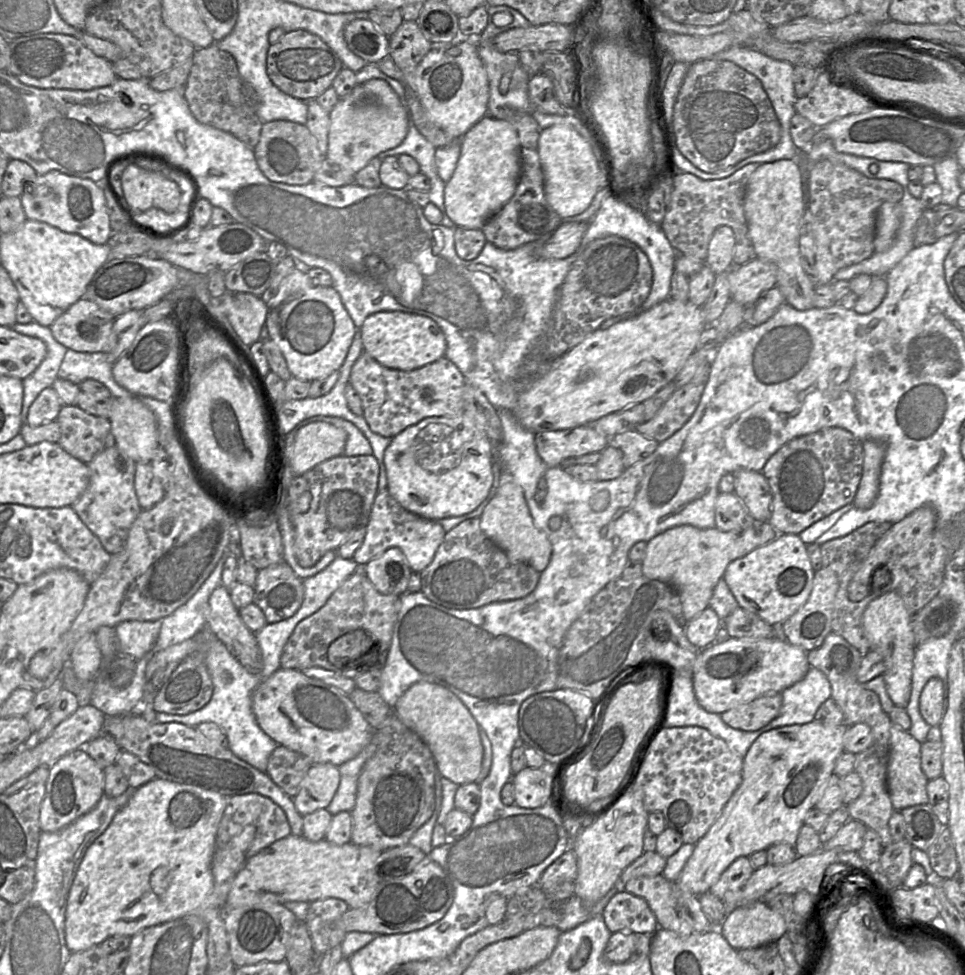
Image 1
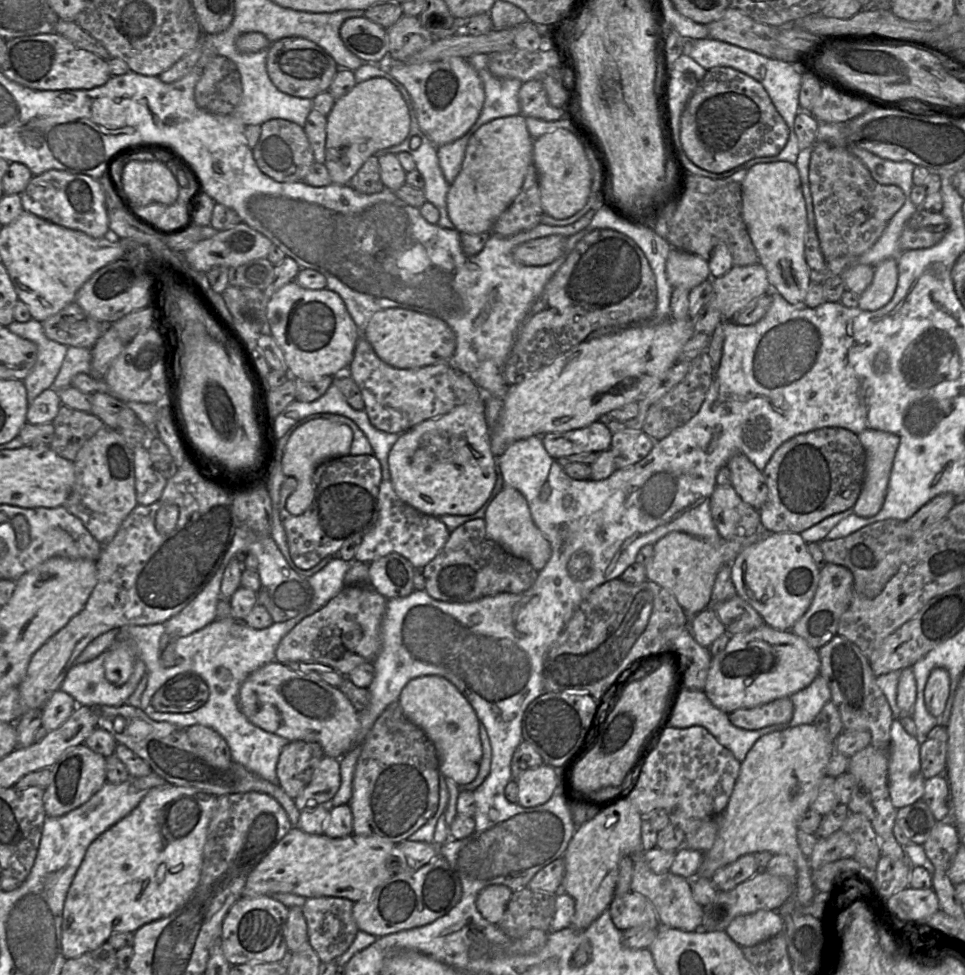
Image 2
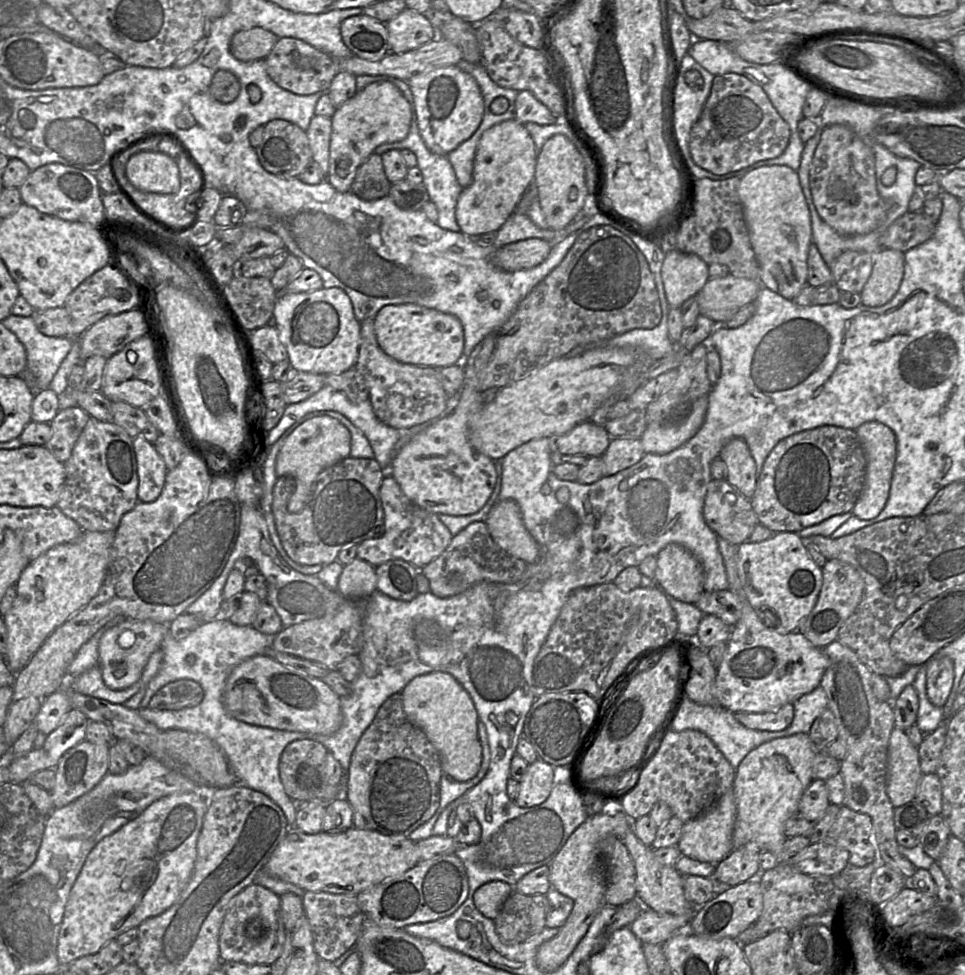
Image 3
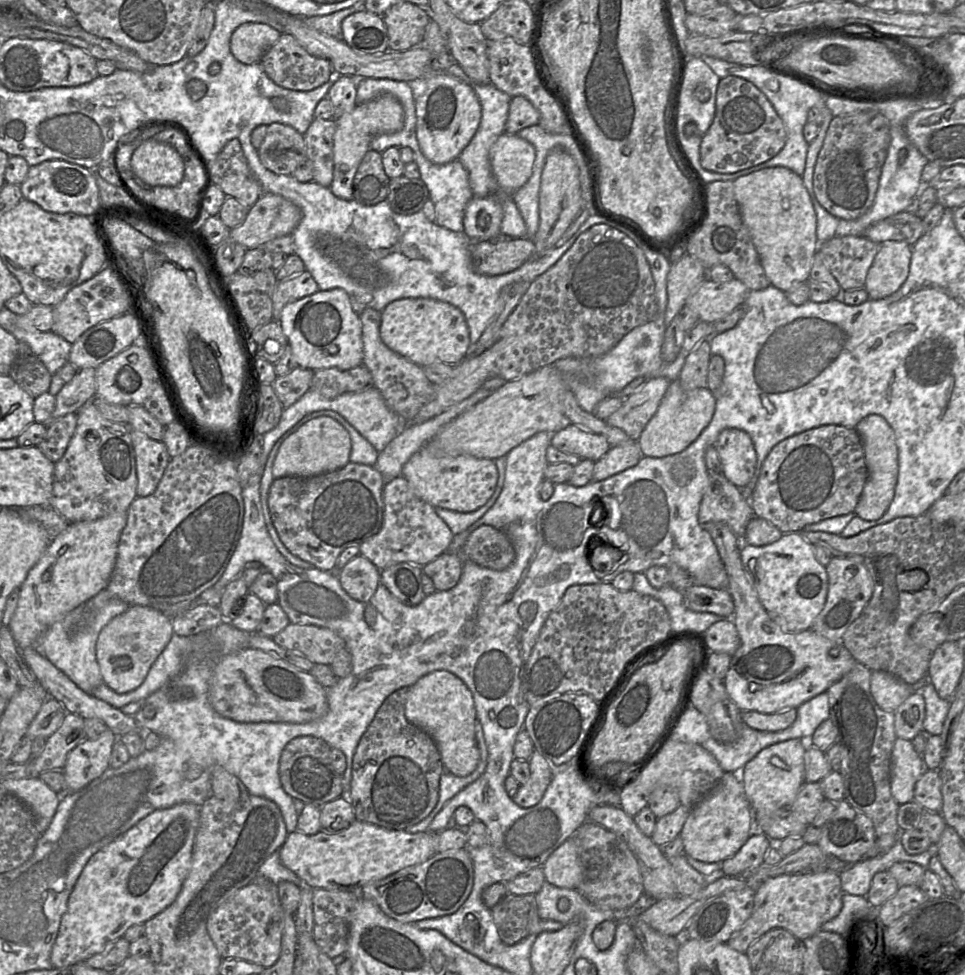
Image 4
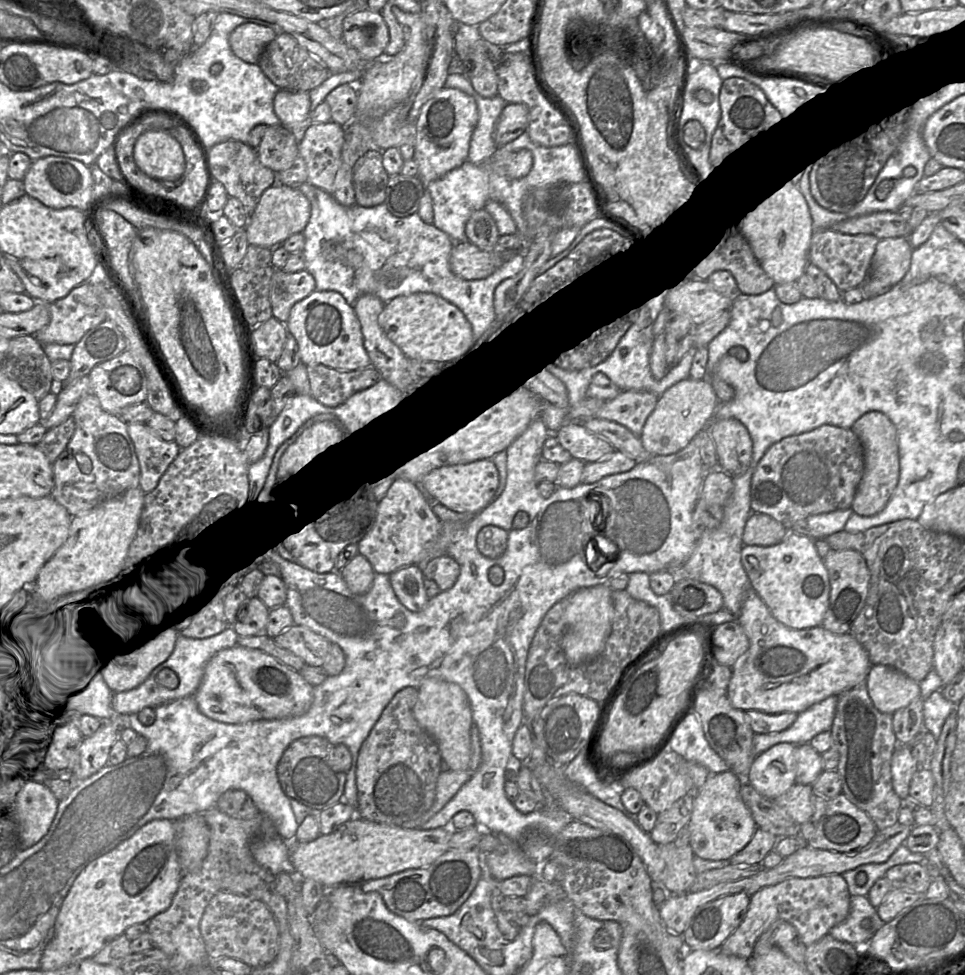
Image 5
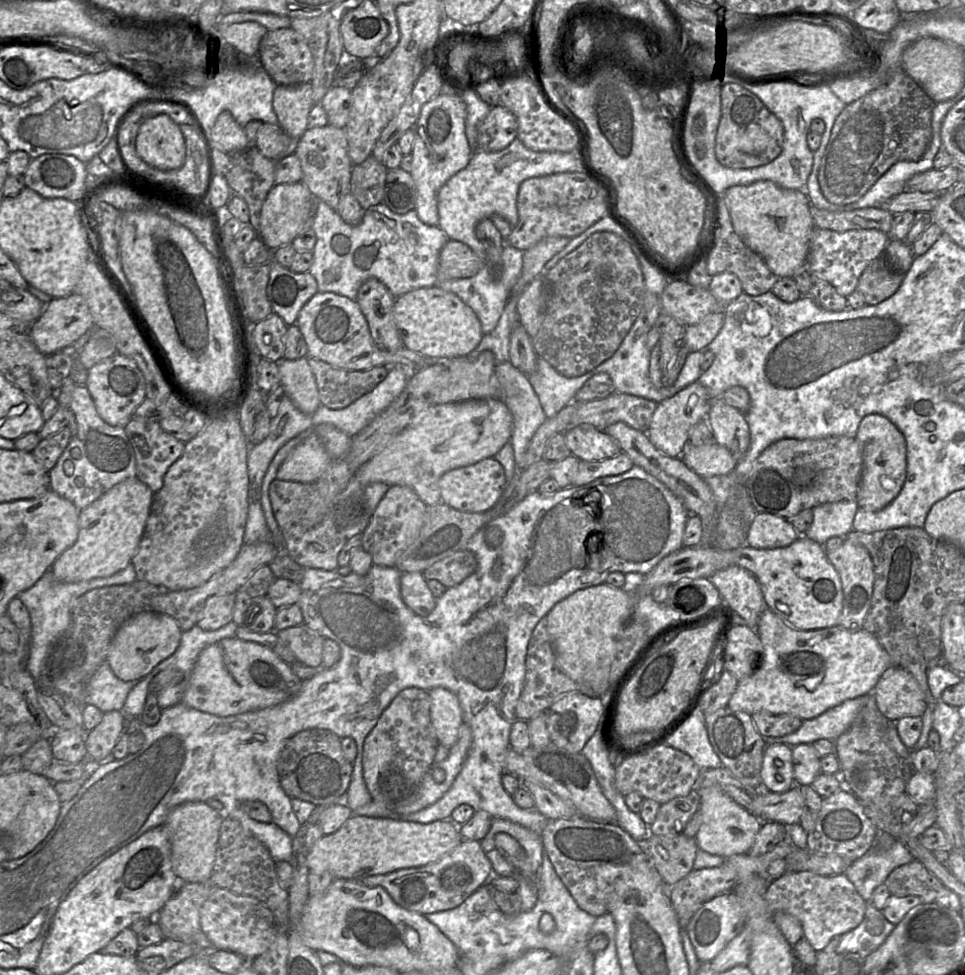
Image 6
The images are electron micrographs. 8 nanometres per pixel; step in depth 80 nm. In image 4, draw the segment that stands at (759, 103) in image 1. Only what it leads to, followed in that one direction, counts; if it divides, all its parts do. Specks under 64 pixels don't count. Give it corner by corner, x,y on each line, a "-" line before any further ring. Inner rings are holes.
736,76
720,79
715,117
700,145
700,162
704,169
719,174
732,174
751,168
774,158
786,140
783,121
754,84

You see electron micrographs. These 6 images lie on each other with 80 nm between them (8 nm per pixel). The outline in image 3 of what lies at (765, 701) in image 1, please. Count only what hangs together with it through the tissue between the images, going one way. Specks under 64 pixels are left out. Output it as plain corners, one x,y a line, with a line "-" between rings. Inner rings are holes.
786,704
773,712
738,712
734,715
737,721
747,728
775,732
786,729
792,723
794,708
793,704

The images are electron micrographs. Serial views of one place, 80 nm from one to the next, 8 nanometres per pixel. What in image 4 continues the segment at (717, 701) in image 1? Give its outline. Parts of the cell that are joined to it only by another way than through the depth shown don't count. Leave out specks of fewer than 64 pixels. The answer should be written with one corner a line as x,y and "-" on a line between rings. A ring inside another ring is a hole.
715,523
707,530
718,550
728,576
727,590
733,598
735,611
733,620
740,638
736,652
731,656
729,670
723,680
725,689
740,711
757,711
773,714
785,709
797,709
804,702
826,692
835,682
844,677
857,663
840,641
831,641
808,629
799,633
784,633
774,622
752,585
752,580
743,568
738,547
738,536
725,523

